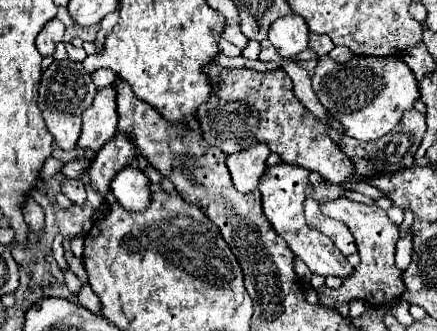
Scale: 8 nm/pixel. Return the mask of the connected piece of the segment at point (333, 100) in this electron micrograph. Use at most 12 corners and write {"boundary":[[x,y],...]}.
{"boundary":[[396,57],[318,59],[314,93],[376,141],[420,97]]}

